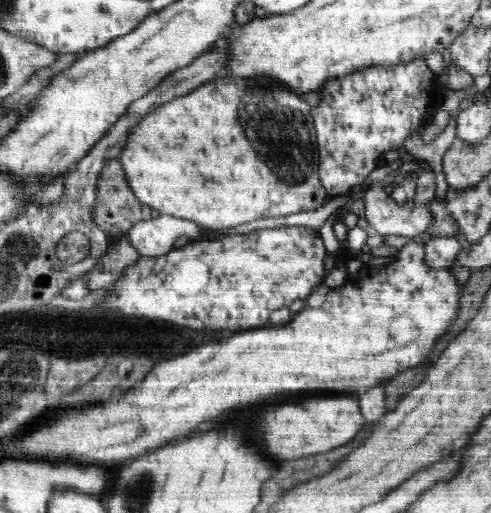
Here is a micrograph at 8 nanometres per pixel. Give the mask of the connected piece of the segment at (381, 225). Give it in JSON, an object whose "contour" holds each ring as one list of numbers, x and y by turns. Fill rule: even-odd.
{"contour":[[381,174,375,176,375,182,363,195,364,209,370,231,382,235,395,234,399,236,420,235,432,223,430,210,417,207,415,210,398,208,396,203,385,197,384,188,379,185]]}

